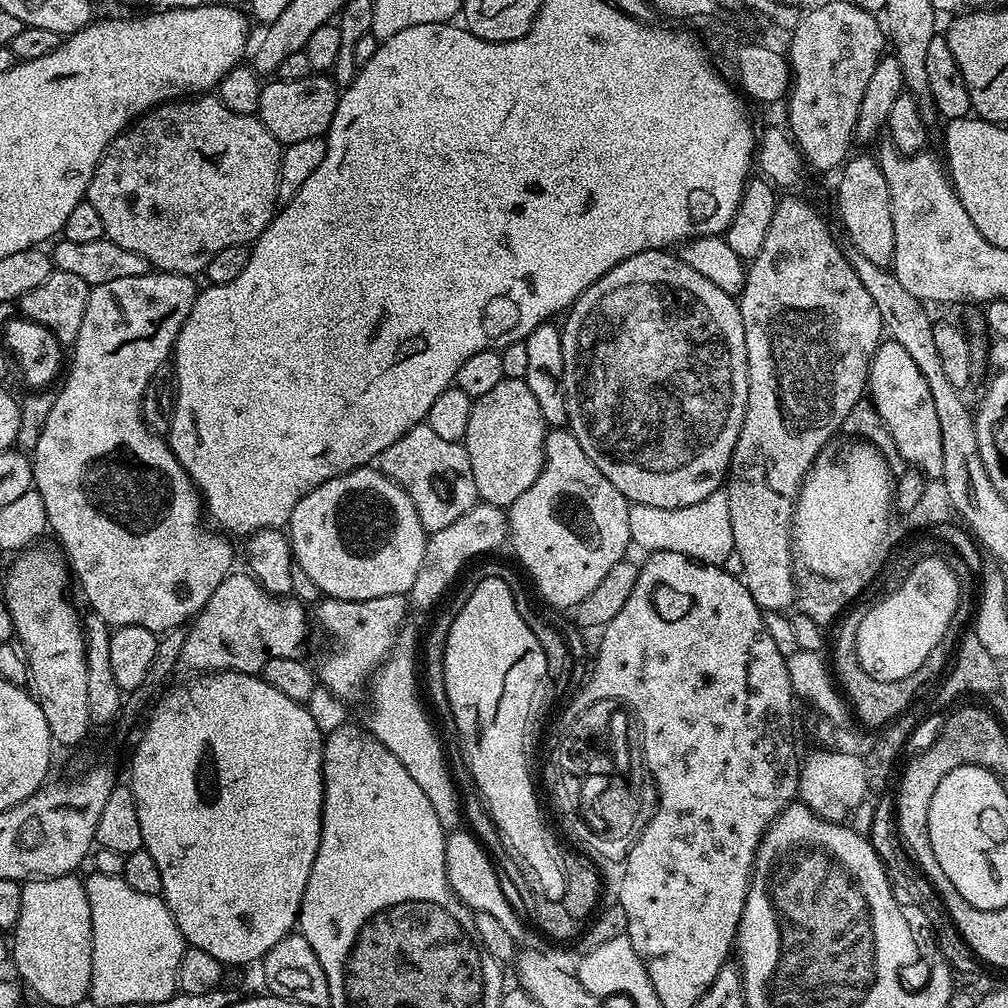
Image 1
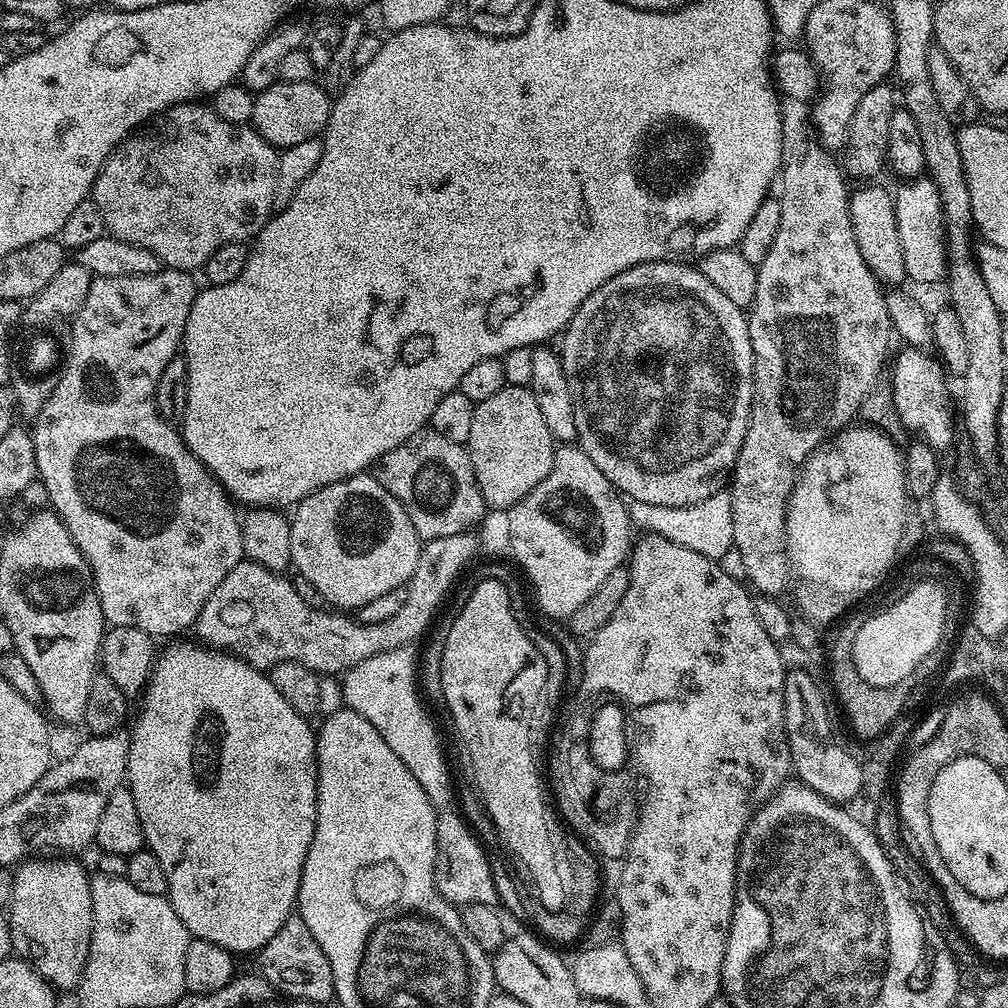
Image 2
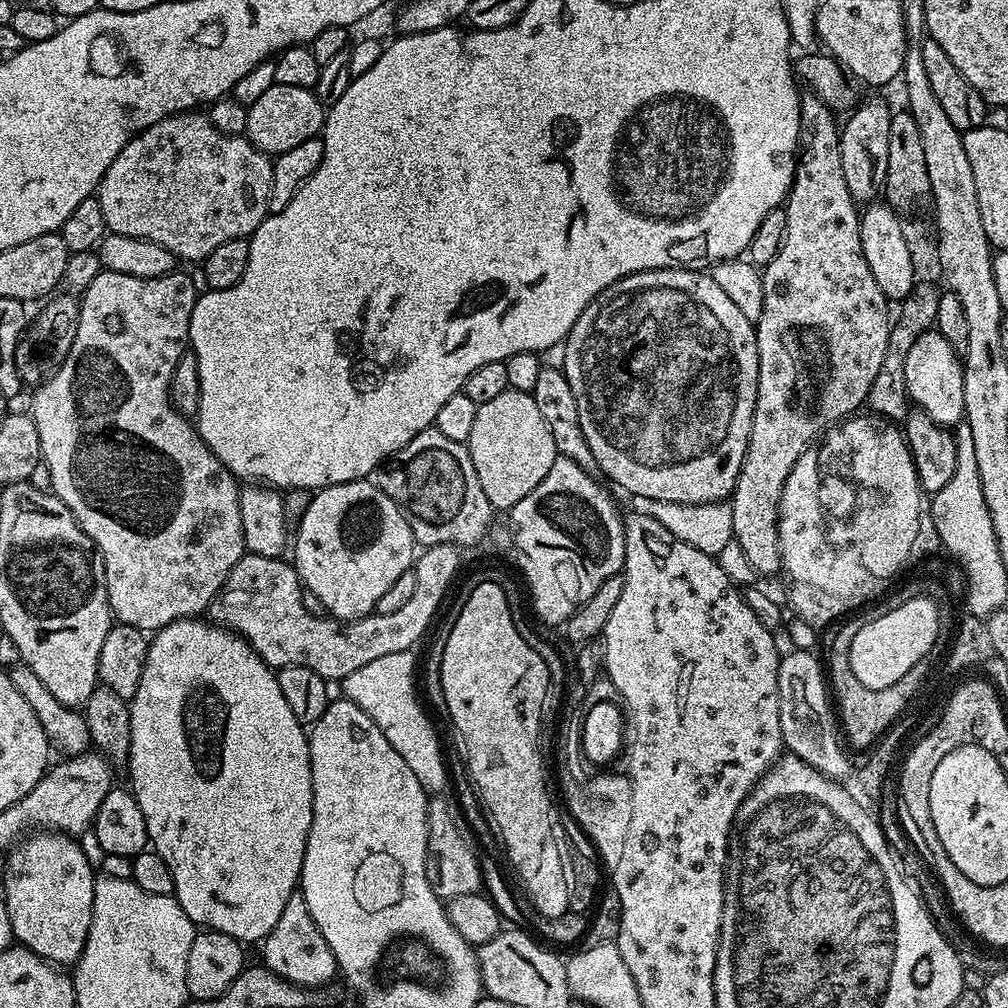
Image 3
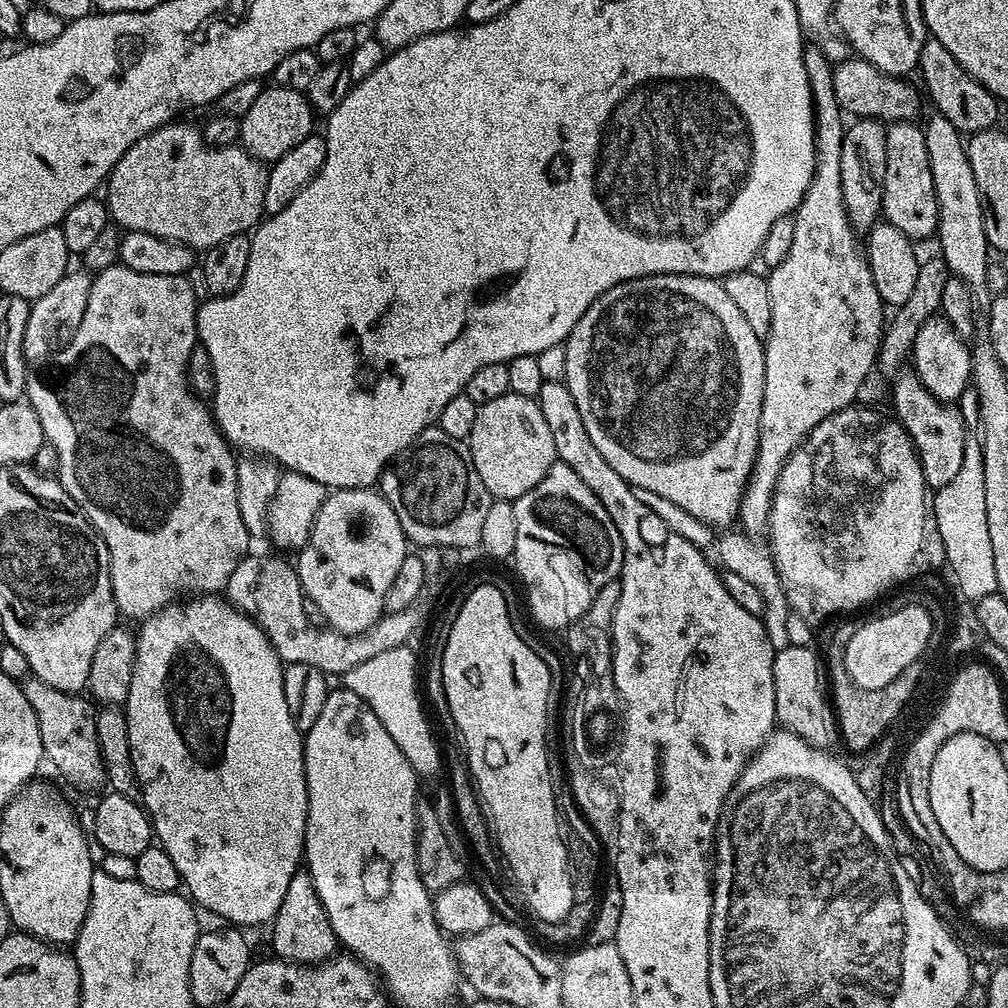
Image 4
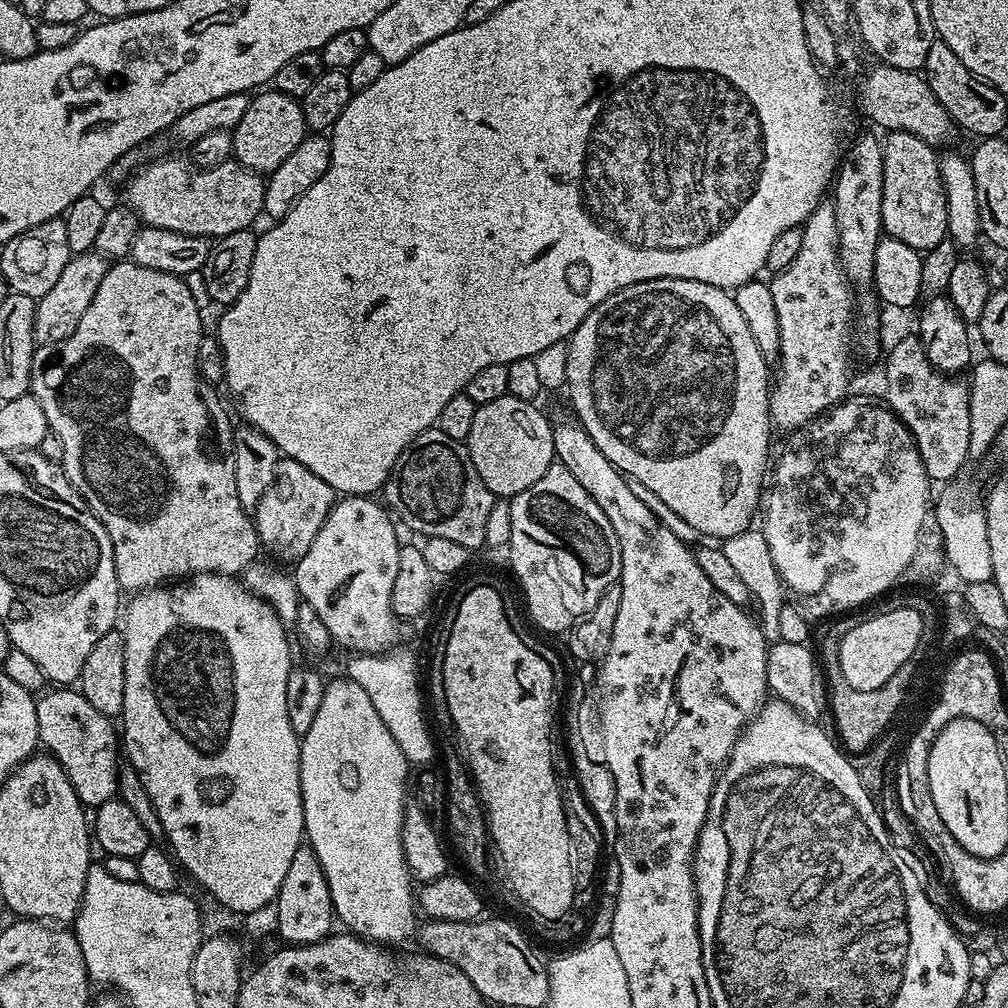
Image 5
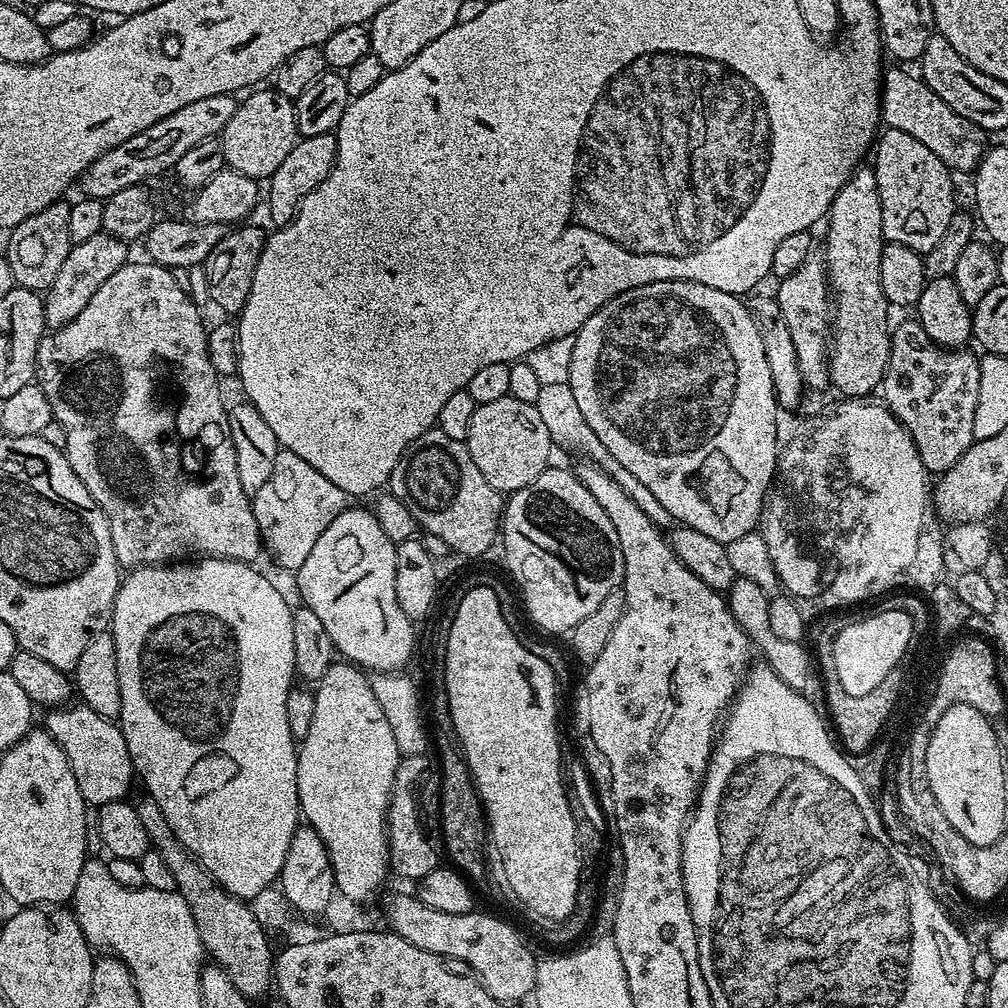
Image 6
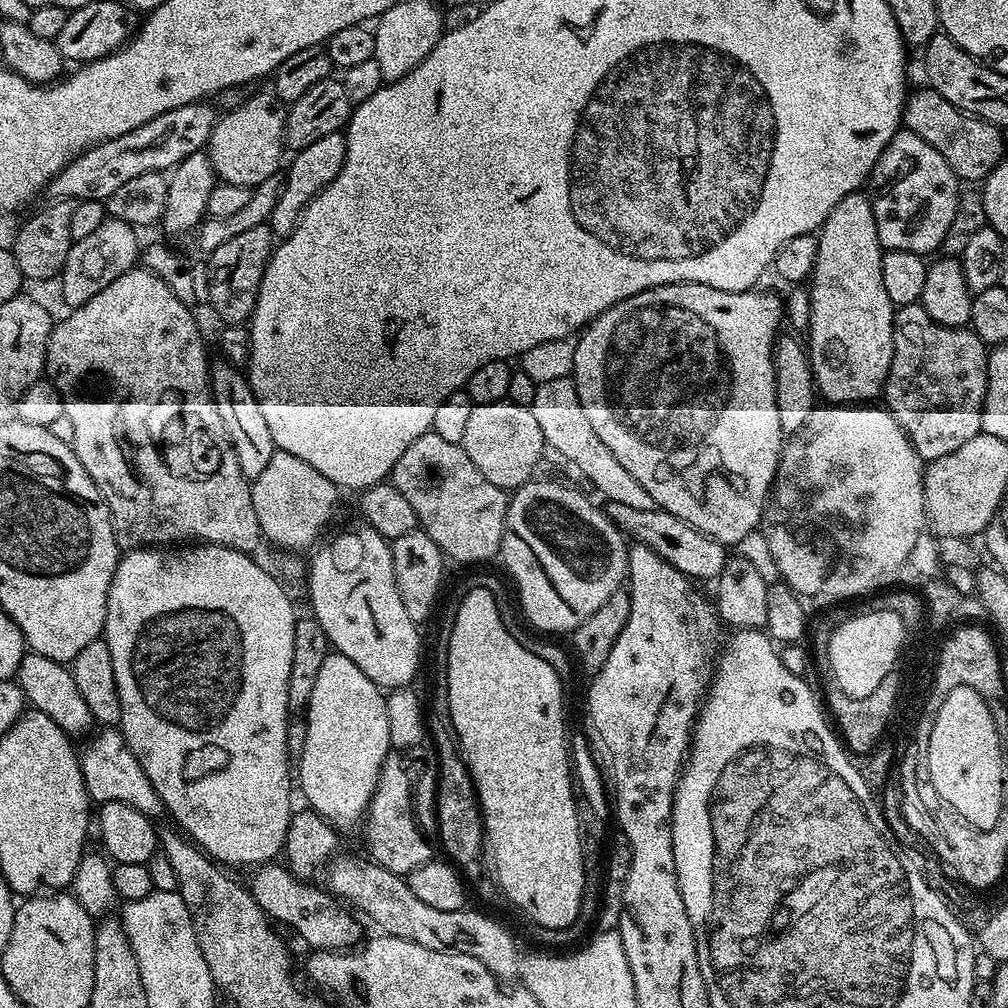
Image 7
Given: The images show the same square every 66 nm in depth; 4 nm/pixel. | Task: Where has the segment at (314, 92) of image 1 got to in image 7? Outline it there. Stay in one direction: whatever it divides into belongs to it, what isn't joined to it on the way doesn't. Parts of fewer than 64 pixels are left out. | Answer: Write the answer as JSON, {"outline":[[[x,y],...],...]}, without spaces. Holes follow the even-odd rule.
{"outline":[[[271,91],[249,95],[236,108],[229,108],[217,119],[210,134],[206,151],[208,161],[223,183],[242,186],[249,190],[266,178],[281,171],[280,155],[286,152],[284,145],[284,121],[286,104]]]}

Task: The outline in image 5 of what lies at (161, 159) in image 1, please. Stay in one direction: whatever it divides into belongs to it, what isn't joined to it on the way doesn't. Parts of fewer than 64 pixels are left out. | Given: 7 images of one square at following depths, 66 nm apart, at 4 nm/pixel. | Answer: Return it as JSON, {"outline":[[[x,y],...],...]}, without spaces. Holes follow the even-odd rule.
{"outline":[[[168,156],[149,164],[147,161],[132,173],[126,184],[126,204],[135,212],[141,225],[178,230],[191,236],[219,238],[243,228],[251,229],[252,223],[261,219],[265,185],[261,173],[252,172],[232,158],[211,166],[197,166],[184,160]]]}

